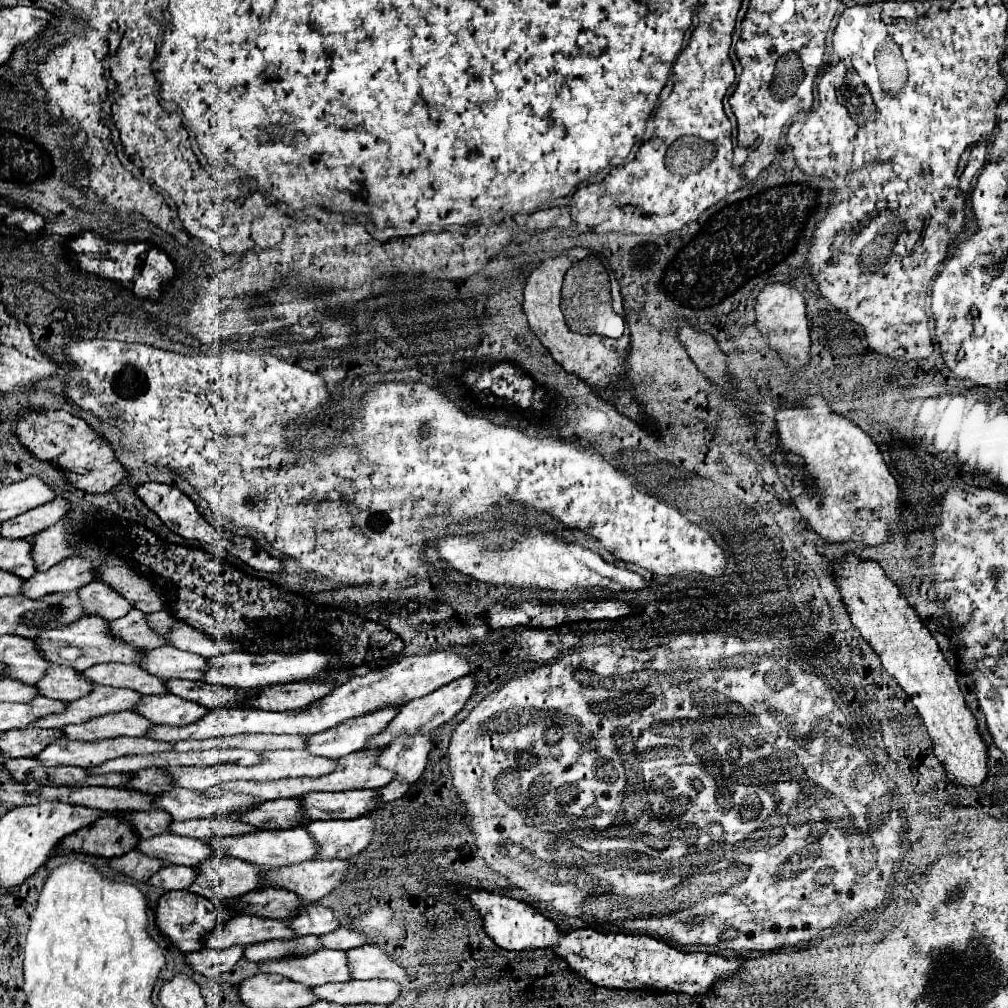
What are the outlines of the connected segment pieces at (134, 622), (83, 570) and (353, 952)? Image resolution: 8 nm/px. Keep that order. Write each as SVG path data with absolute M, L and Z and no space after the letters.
M136 609L116 621L110 621L108 627L112 637L128 643L134 649L152 649L164 645L164 639L160 639L160 635L148 631L148 625L144 623L144 613Z
M68 557L54 567L50 567L44 573L36 573L22 585L22 595L28 599L40 599L50 593L62 593L62 591L76 591L90 581L94 581L92 569L98 561L84 559L84 557Z
M376 945L350 949L346 951L346 957L352 979L390 979L396 983L406 981L406 971Z

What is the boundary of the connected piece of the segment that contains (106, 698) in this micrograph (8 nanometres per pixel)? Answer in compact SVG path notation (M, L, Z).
M92 687L92 691L72 703L66 703L66 709L60 713L44 715L36 721L32 721L32 727L44 727L44 729L56 729L72 723L84 723L84 719L92 719L96 715L126 711L136 707L136 703L142 699L142 695L136 695L136 691L124 691L124 689L112 689L112 687Z

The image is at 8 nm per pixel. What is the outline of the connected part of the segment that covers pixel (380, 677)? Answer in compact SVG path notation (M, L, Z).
M430 653L430 655L412 655L400 657L390 665L370 671L364 677L352 677L346 685L336 687L324 699L310 703L300 711L260 711L260 709L210 709L202 719L190 723L186 727L168 727L168 725L154 725L144 737L154 741L168 741L176 743L180 739L210 739L210 737L224 737L224 735L240 735L240 733L288 733L288 735L302 735L310 737L314 733L328 731L348 719L374 713L382 707L402 707L404 703L428 695L438 687L464 677L470 673L470 663L456 653Z

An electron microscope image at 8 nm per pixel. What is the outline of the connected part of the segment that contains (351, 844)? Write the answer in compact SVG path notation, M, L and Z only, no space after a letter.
M366 815L350 821L312 821L306 831L318 845L314 859L348 859L368 847L374 821Z

